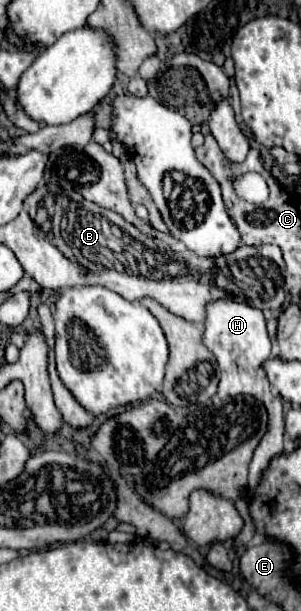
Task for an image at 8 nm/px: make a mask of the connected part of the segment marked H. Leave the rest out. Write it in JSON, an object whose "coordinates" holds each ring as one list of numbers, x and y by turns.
{"coordinates":[[233,299,211,301,205,307,203,345,215,355,215,359,219,363,221,379,219,379,217,395,221,399,235,397,235,395,253,395,265,405,265,409,269,413,267,443,259,443,259,447,255,449,253,461,249,465,249,489,255,489,269,459,273,459,275,455,279,455,283,451,283,431,285,431,283,403,281,403,281,399,271,395,269,379,267,379,267,373,263,367,271,355,271,339,265,329,265,317,259,309,253,309,247,303,237,303]]}

